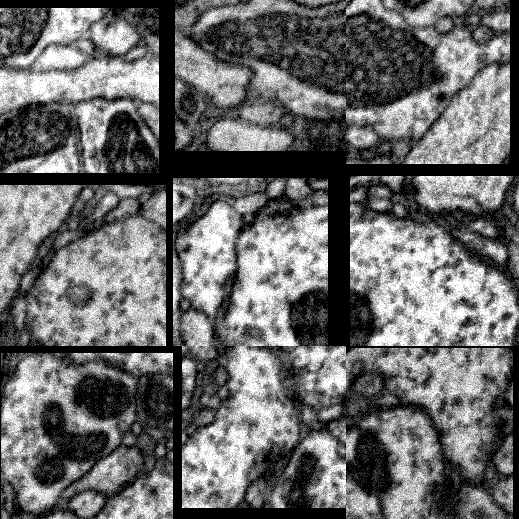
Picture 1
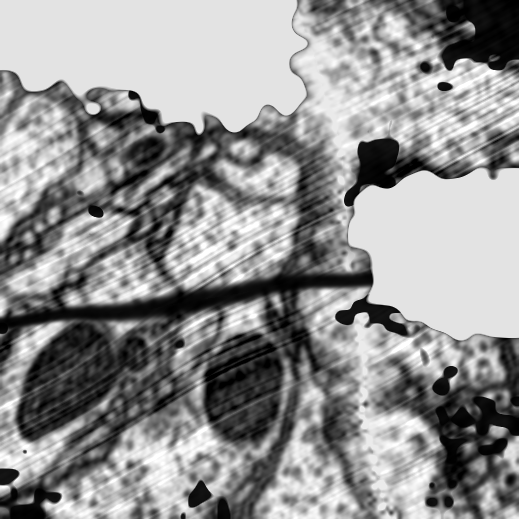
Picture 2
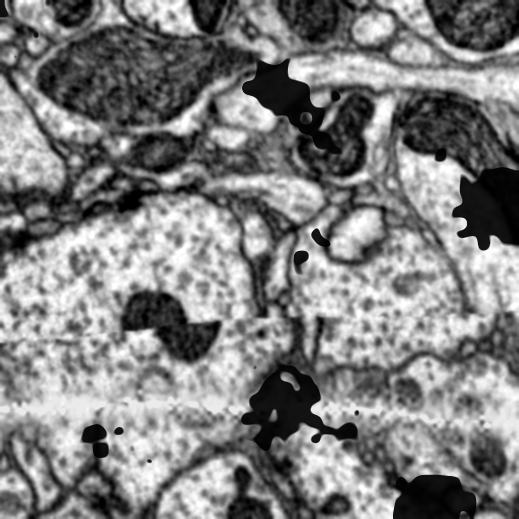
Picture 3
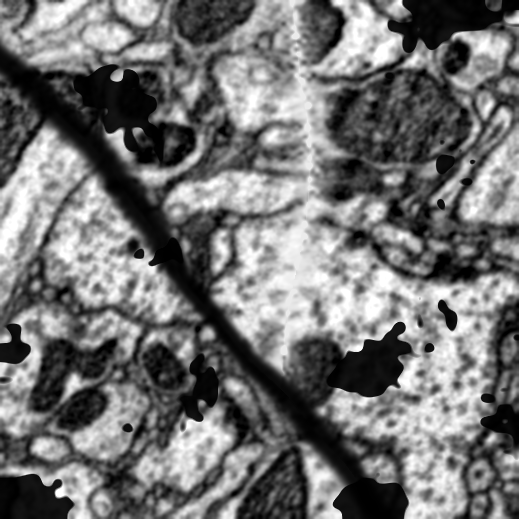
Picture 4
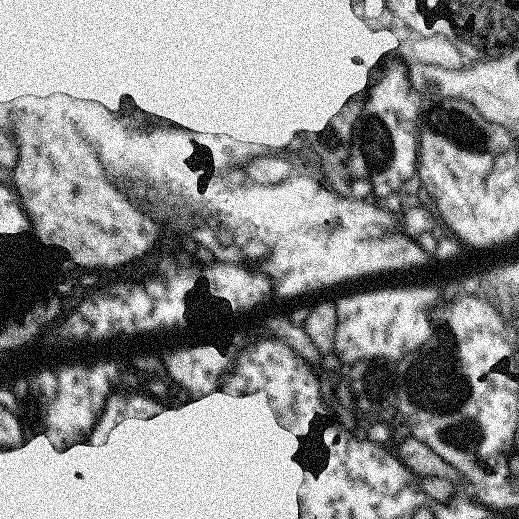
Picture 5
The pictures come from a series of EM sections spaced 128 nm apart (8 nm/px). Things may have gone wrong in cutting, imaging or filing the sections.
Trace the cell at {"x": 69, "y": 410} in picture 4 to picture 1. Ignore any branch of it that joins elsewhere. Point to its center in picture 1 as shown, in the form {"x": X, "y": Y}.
{"x": 117, "y": 470}

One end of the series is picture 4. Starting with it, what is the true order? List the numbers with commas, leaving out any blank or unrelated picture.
4, 3, 1, 5, 2

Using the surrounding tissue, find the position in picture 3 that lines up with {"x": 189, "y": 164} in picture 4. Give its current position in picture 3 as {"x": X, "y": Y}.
{"x": 294, "y": 163}

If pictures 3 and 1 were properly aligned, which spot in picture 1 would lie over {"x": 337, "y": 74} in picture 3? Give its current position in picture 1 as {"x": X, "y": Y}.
{"x": 142, "y": 80}

